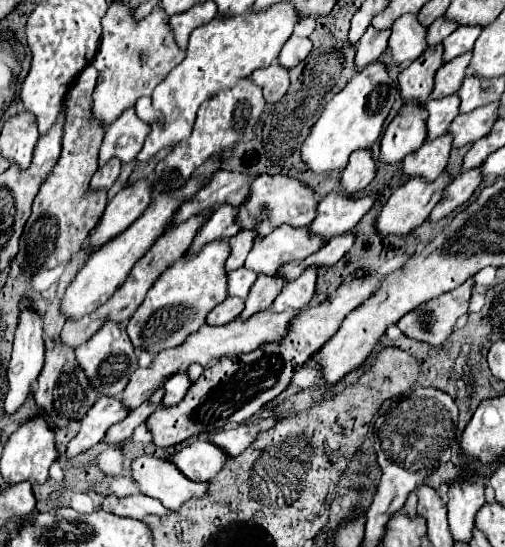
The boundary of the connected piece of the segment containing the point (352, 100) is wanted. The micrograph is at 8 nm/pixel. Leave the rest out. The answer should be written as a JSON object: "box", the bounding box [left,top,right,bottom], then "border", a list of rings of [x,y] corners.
{"box":[301,63,397,173],"border":[[[383,63],[367,65],[327,103],[323,115],[313,125],[311,135],[303,141],[301,157],[313,173],[341,171],[347,165],[349,155],[355,149],[369,149],[383,133],[383,123],[395,103],[397,85],[389,77],[389,71]]]}

